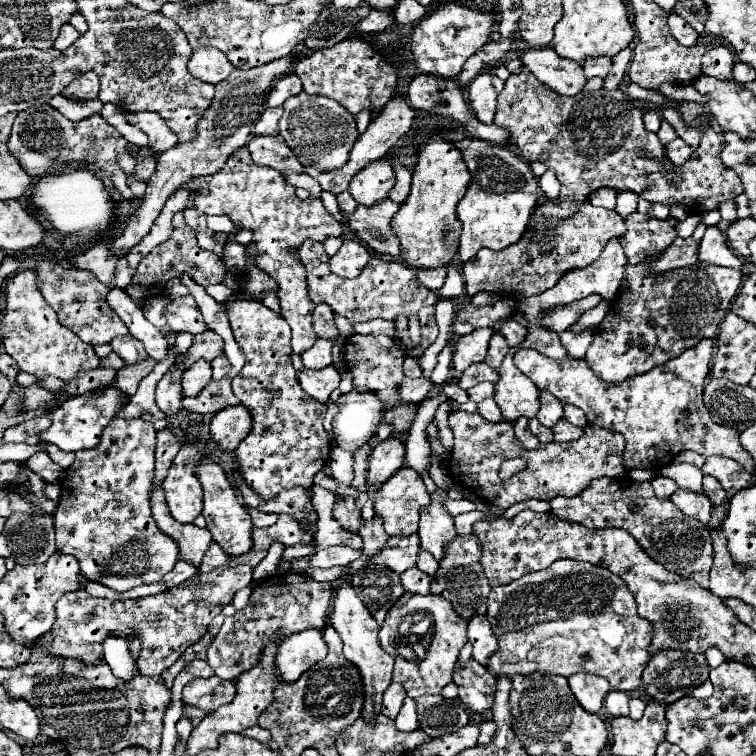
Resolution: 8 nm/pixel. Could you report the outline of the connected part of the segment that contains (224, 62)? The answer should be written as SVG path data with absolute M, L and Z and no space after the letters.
M215 47L195 49L187 63L187 69L193 77L197 77L205 83L213 83L213 85L227 79L227 75L233 71L229 59Z

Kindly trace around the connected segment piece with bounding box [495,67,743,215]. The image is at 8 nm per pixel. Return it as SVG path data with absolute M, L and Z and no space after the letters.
M521 67L519 73L509 75L505 81L505 89L497 97L497 113L495 123L507 127L511 135L509 149L513 149L521 159L527 161L541 161L549 169L555 169L561 191L579 191L591 193L591 189L599 187L613 187L613 189L629 189L637 195L643 195L647 201L657 201L665 205L679 203L685 209L693 207L693 213L707 213L711 209L717 209L719 203L725 199L733 199L743 193L743 185L739 175L723 165L719 153L725 145L725 137L721 133L715 133L711 127L705 129L705 137L701 139L701 145L695 149L695 155L683 165L675 167L669 163L667 157L663 157L661 141L655 133L647 133L641 111L627 99L627 95L621 89L599 89L599 91L581 91L575 97L563 97L555 91L551 91L547 85L539 83L535 75Z

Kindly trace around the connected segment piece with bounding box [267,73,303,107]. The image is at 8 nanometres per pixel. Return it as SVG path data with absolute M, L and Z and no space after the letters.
M295 73L285 75L285 77L281 77L281 79L275 83L275 87L269 91L269 95L267 95L267 105L269 105L269 107L279 107L279 105L283 105L291 95L297 95L301 89L303 89L303 87L301 87L301 81L295 77Z

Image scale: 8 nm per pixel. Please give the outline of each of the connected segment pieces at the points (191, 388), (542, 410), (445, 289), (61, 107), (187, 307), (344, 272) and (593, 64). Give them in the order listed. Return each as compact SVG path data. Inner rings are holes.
M199 359L183 373L183 393L187 397L197 395L209 381L211 381L211 365L209 361Z
M549 391L539 393L539 405L541 407L539 407L537 419L539 419L541 425L553 427L563 417L563 405Z
M447 267L449 275L445 279L445 285L439 289L439 299L453 299L453 297L459 297L463 293L463 277L461 273L457 271L457 267Z
M55 95L51 101L49 101L51 107L55 107L61 115L65 115L67 119L71 121L81 121L81 119L87 119L95 113L101 113L103 109L103 103L99 99L95 101L89 101L89 103L75 103L71 99L63 99L63 95Z
M185 295L185 297L179 297L173 303L169 303L165 309L165 317L167 317L167 325L175 333L189 331L189 333L197 335L197 333L203 333L209 329L193 295Z
M347 239L341 249L329 259L329 269L341 277L357 277L369 261L367 249L359 241Z
M607 57L585 59L583 61L583 69L585 69L587 79L591 79L591 77L605 77L609 73L609 69L611 69L611 59L607 59Z

